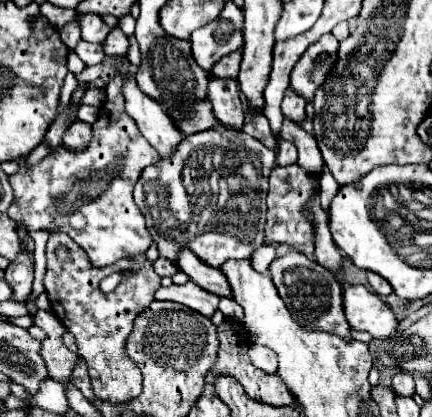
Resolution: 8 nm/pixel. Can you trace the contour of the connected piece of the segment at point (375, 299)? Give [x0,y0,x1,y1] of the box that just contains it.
[344,286,396,338]

